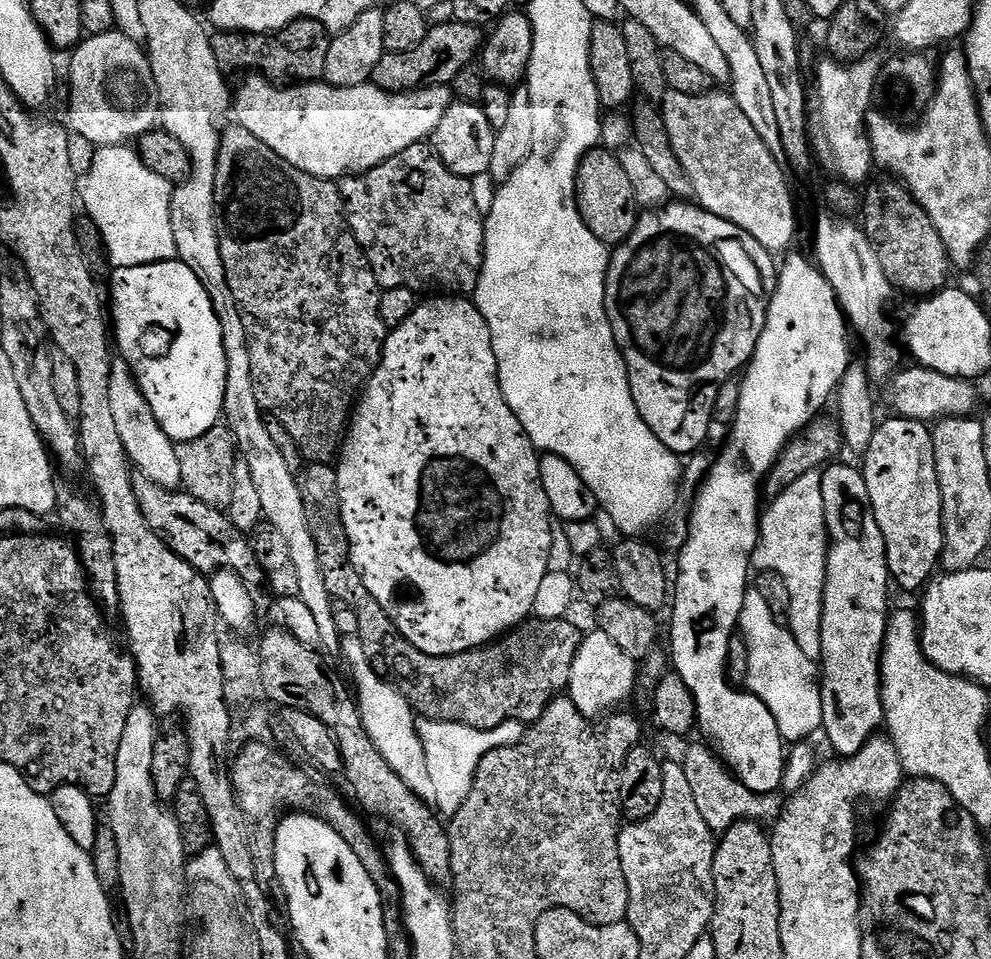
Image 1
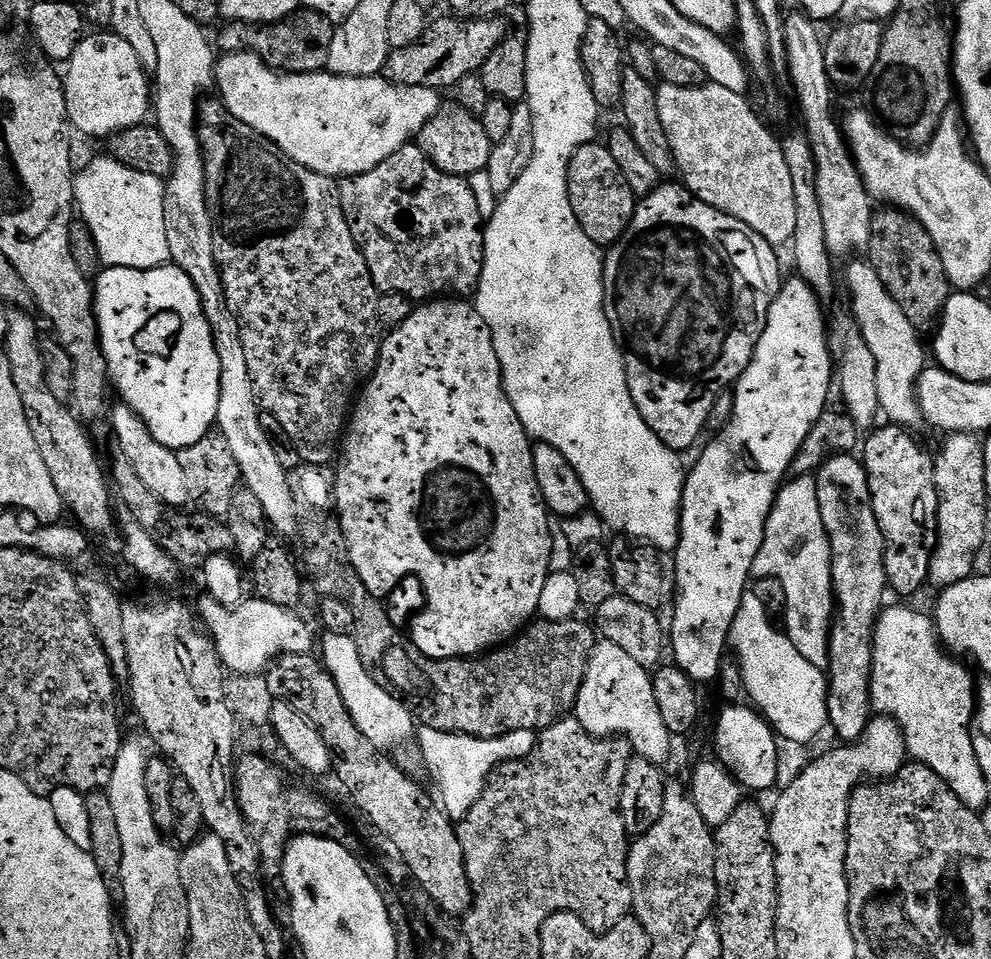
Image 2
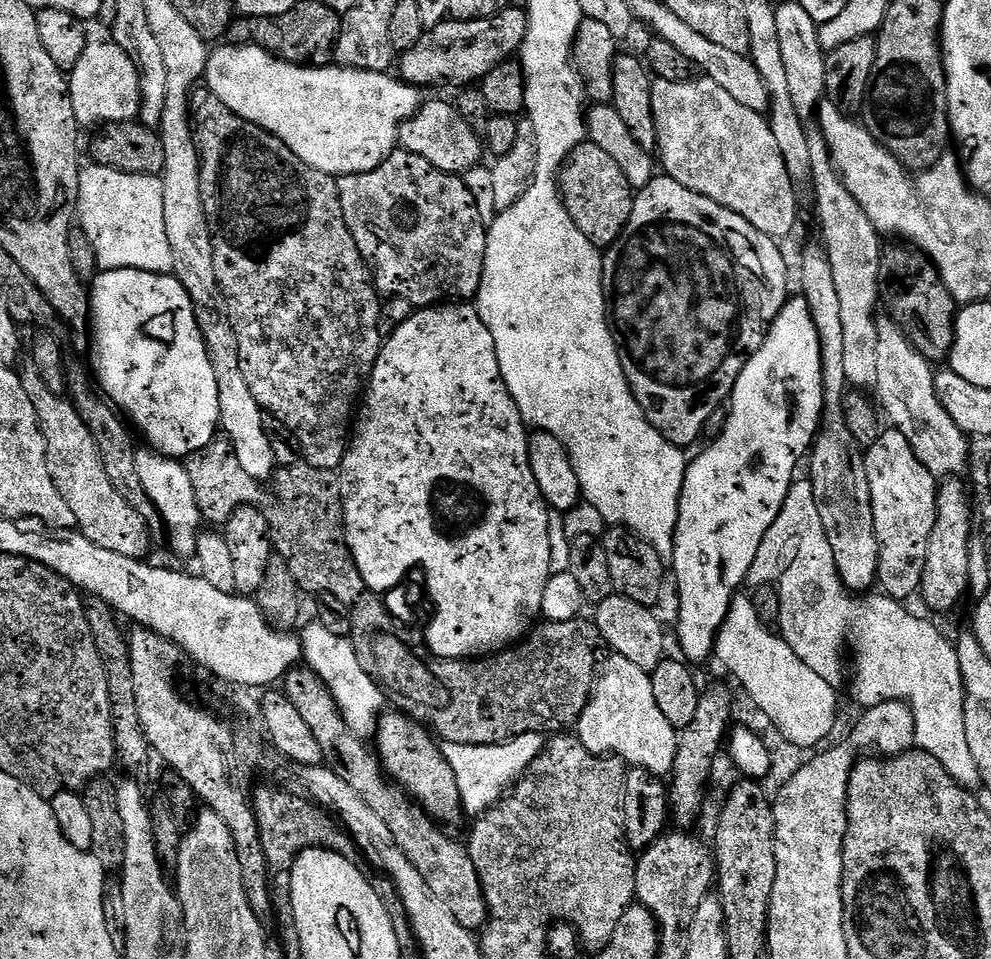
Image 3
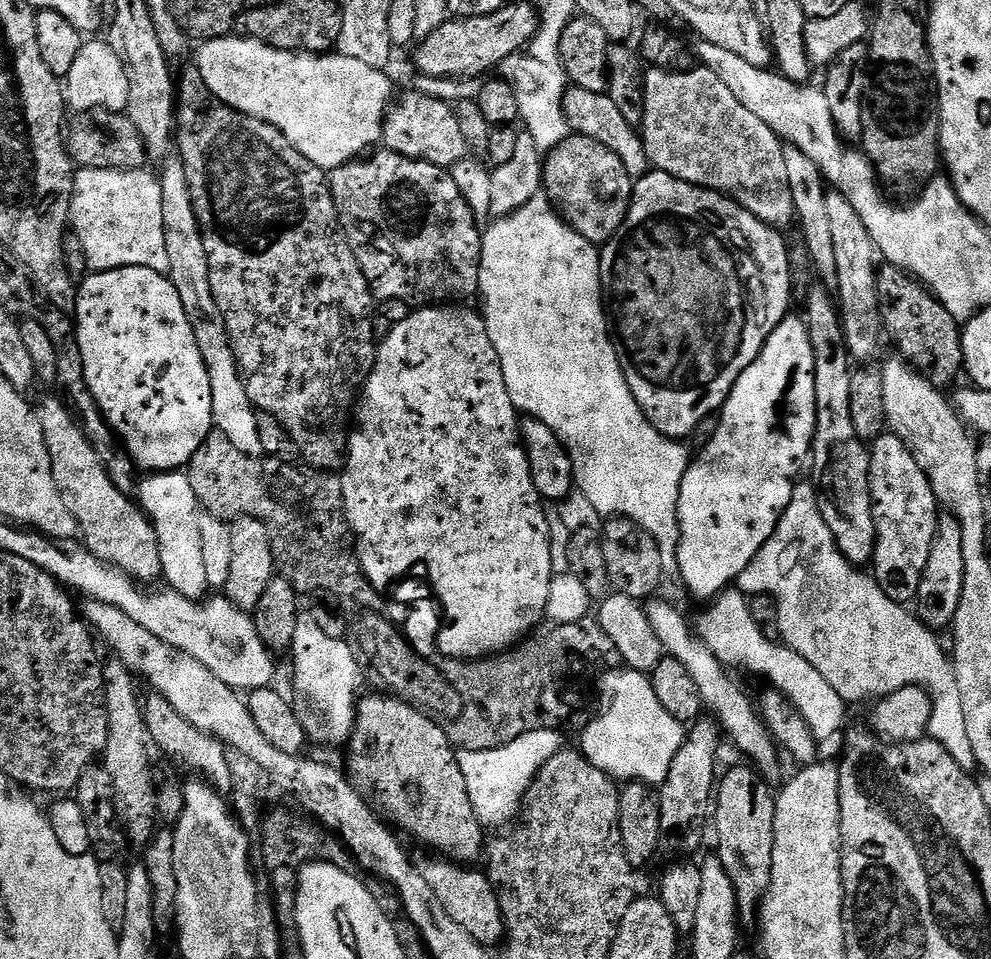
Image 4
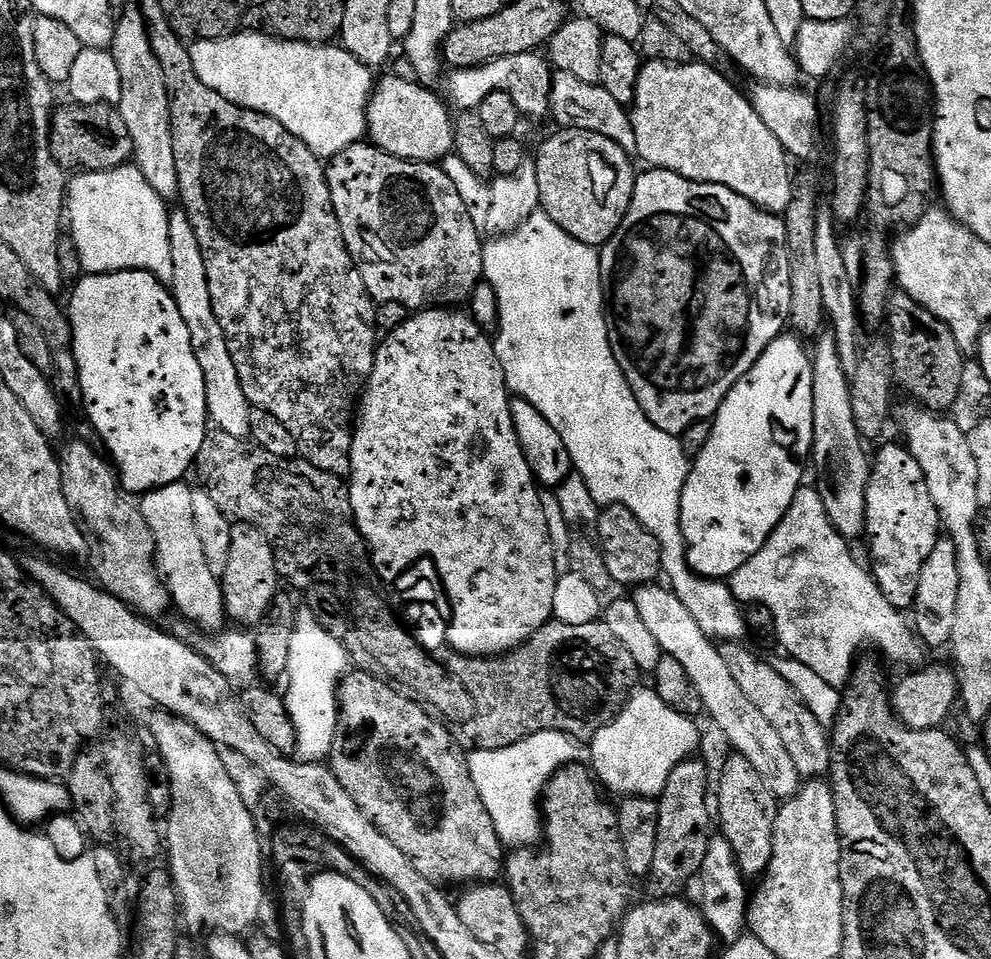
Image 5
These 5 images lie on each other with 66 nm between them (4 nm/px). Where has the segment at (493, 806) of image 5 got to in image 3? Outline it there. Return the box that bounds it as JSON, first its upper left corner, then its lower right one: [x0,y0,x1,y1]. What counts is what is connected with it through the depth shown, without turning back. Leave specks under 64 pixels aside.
[443,732,545,818]

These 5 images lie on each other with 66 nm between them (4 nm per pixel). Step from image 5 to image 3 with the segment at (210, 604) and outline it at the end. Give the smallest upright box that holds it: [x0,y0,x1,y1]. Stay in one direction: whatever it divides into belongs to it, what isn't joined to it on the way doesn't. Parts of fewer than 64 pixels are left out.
[136,450,202,558]

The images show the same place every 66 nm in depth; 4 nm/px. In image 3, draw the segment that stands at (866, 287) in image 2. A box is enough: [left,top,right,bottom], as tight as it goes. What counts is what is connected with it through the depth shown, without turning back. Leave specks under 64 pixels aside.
[875,318,969,478]

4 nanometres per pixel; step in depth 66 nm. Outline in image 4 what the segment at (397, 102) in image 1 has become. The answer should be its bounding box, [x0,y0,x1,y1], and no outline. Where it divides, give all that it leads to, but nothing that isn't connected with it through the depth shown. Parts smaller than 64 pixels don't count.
[194,34,394,170]

